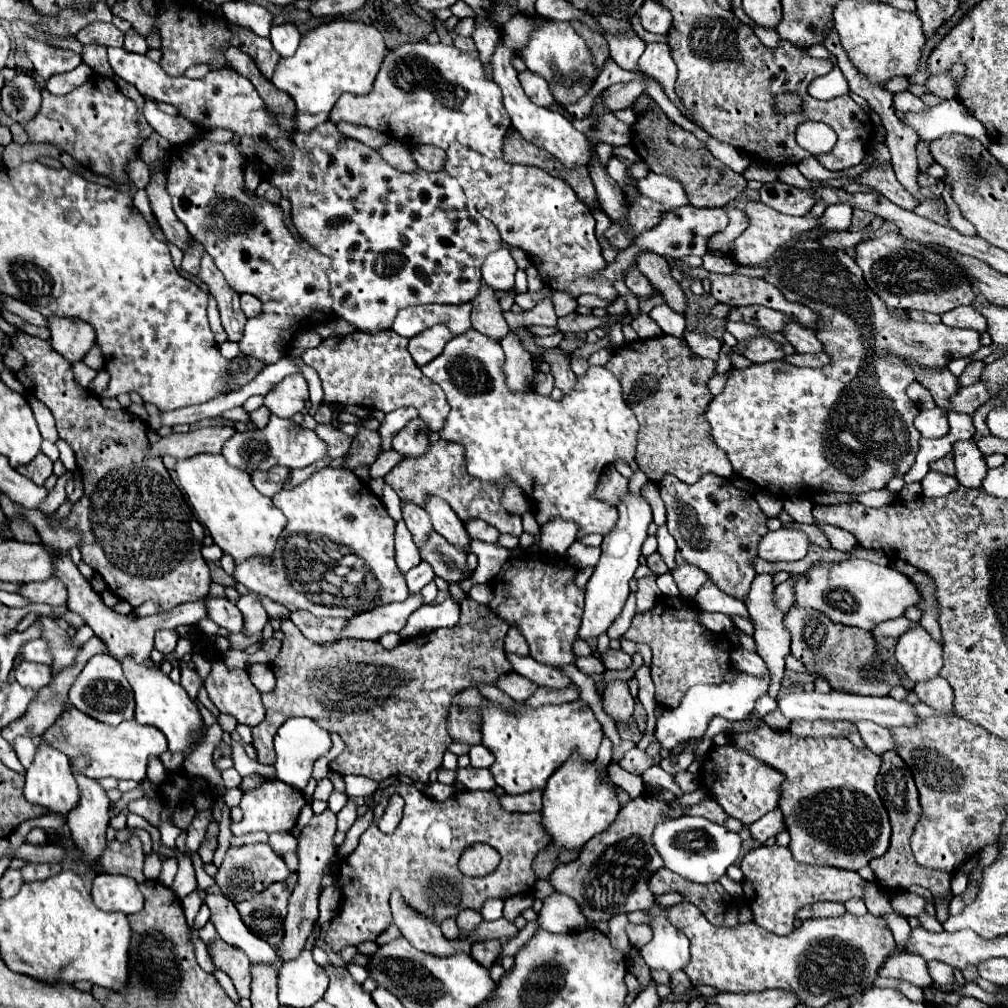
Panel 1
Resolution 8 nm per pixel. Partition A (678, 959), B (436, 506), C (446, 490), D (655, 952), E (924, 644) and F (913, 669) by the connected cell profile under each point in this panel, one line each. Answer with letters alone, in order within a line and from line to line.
A D
B
C
E F

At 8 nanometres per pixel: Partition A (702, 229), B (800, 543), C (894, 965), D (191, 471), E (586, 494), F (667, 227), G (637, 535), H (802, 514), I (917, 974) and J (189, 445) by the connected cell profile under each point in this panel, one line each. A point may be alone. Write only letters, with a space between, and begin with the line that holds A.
A F
B
C I
D
E
G
H
J

